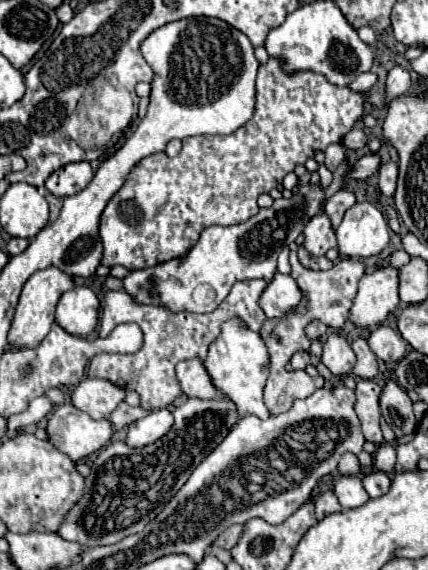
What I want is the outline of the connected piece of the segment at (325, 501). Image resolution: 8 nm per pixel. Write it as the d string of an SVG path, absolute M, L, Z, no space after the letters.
M331 490L321 492L321 494L315 498L315 512L317 512L317 518L319 518L319 520L323 520L323 518L329 516L329 514L341 512L341 506L339 506L339 500L337 500L335 492L331 492Z

